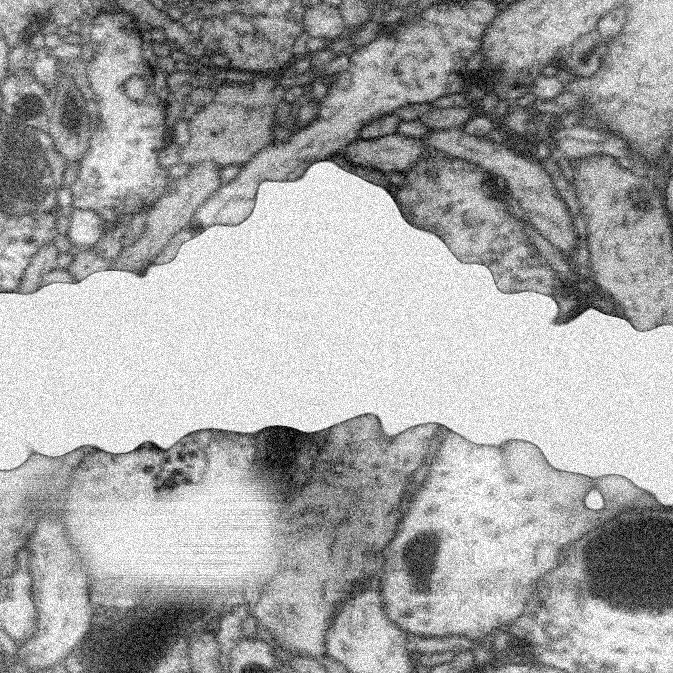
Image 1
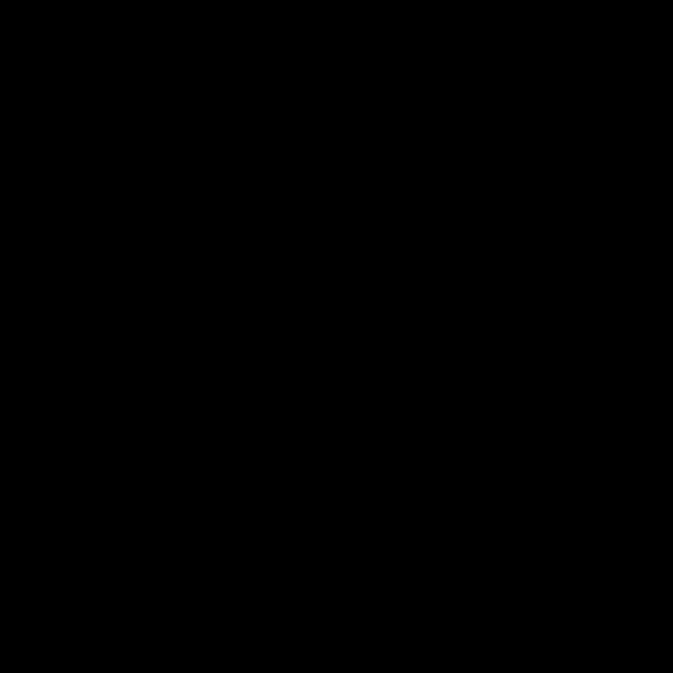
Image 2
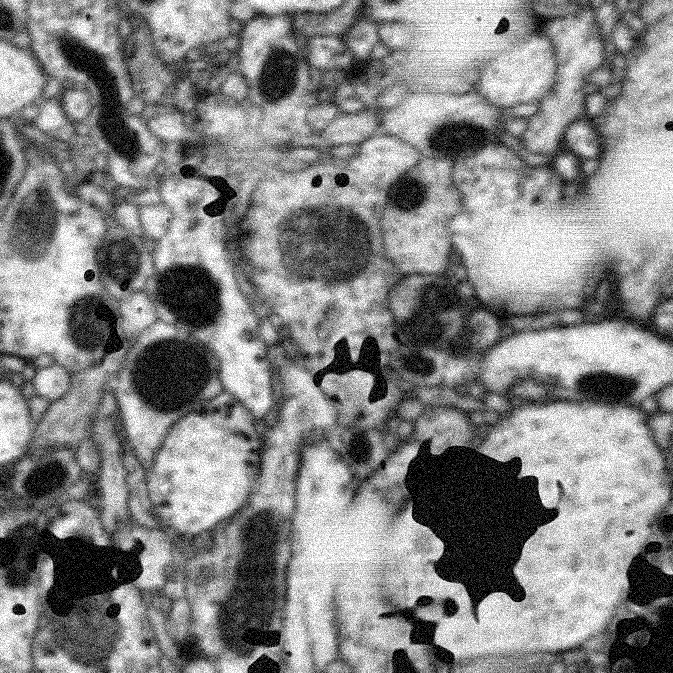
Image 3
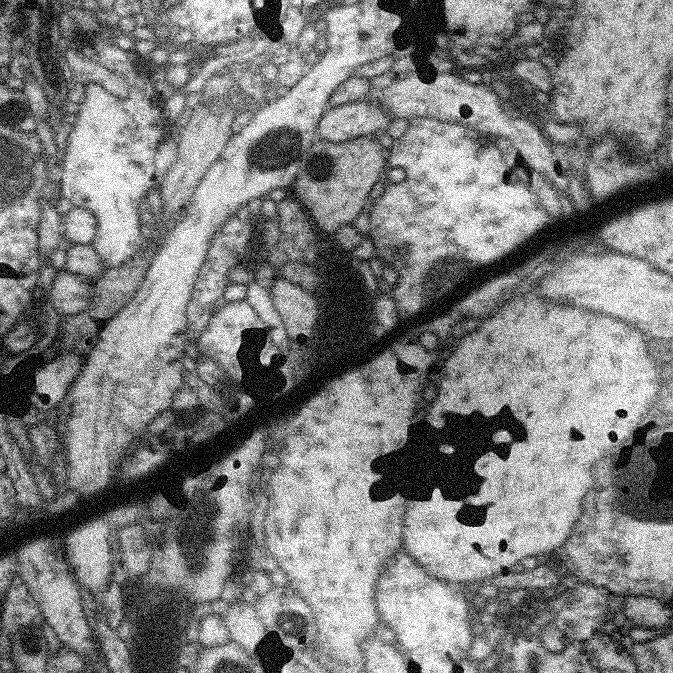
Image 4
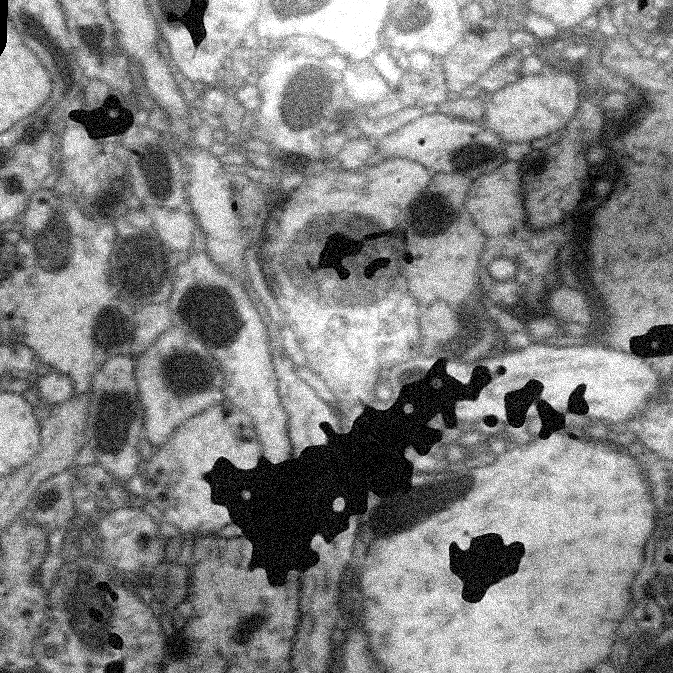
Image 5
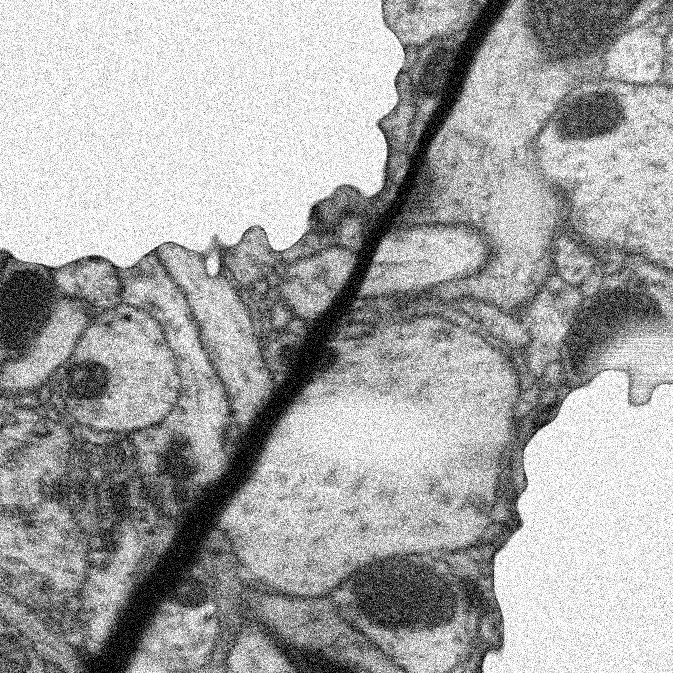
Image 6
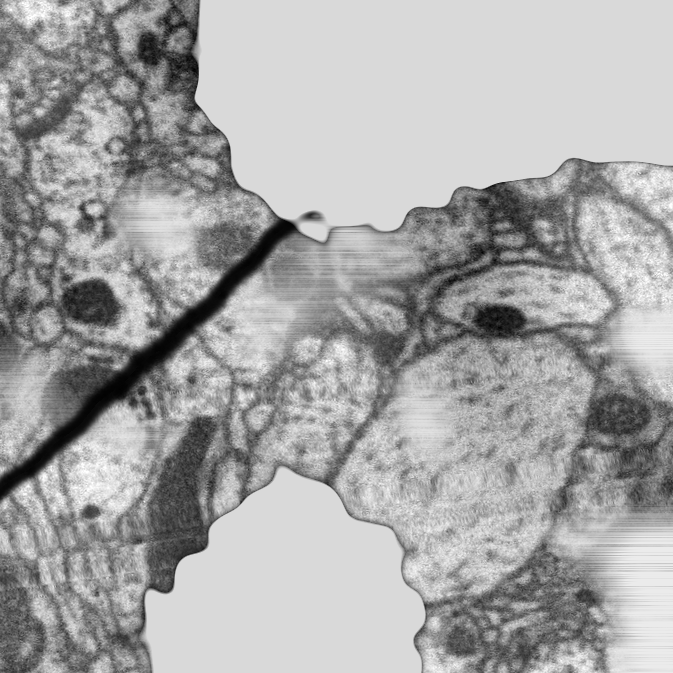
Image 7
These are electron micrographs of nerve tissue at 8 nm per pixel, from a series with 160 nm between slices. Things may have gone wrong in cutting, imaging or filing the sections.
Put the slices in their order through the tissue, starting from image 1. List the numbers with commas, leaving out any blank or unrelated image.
1, 4, 7, 3, 5, 6

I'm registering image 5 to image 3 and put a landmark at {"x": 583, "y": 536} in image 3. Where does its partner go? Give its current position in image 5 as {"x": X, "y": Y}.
{"x": 590, "y": 562}

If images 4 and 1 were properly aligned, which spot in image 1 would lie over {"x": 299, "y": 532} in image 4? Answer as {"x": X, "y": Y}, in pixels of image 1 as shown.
{"x": 272, "y": 592}

